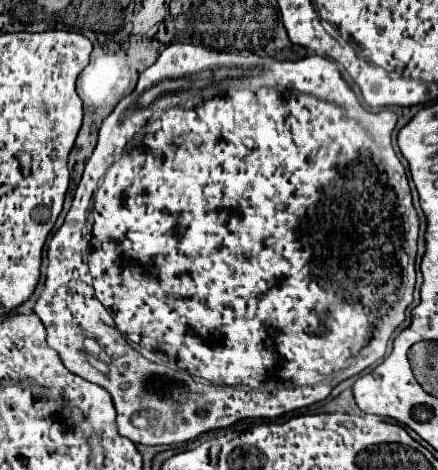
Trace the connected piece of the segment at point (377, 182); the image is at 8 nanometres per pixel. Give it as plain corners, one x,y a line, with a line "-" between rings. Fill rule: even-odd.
171,43
161,51
157,61
139,75
137,87
127,97
123,97
123,101
119,101
119,105
115,105
111,115
107,115
101,123
97,147
85,165
83,177
77,185
65,223
49,241
45,289
41,291
33,307
33,311
39,315
39,319
45,325
47,345
59,353
63,365
71,373
95,385
101,385
111,393
117,409
117,427
123,437
141,445
173,445
173,443
189,441
211,429
229,427
241,419
274,420
279,415
323,401
337,383
353,375
359,375
361,371
365,371
385,355
389,337
405,321
405,311
413,301
415,255
417,255
417,235
419,235
419,217
411,203
411,189
407,183
407,175
391,147
391,133
395,129
395,123
397,123
397,115
391,109
383,109
379,113
371,113
363,109
353,89
341,77
337,65
321,55
309,55
299,61
277,61
273,57
215,53
199,45
-
227,69
237,71
239,77
227,77
-
167,79
181,79
185,81
185,87
181,91
157,95
145,107
135,105
145,91
157,87
-
163,105
165,107
175,105
175,107
161,109
163,113
157,113
157,109
-
117,153
121,153
121,157
113,161
-
103,323
119,329
127,345
135,349
133,367
115,367
115,363
111,363
109,371
101,373
97,367
89,363
89,355
83,351
83,339
95,337
95,325
103,325
-
159,354
169,359
167,363
175,371
175,385
171,387
171,393
155,397
155,389
151,389
151,377
155,377
155,365
151,363
157,363

